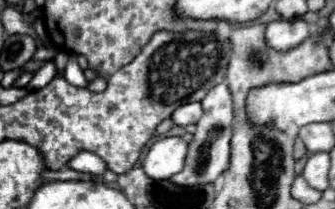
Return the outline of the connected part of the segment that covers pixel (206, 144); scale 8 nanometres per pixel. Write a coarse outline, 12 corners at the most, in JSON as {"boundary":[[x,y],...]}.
{"boundary":[[225,84],[201,100],[177,186],[215,182],[229,168],[233,100]]}

